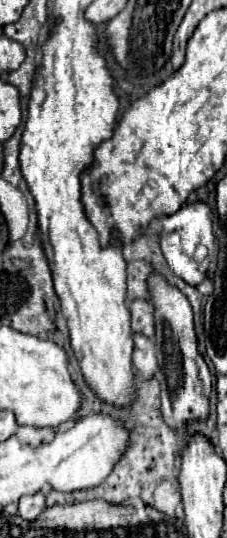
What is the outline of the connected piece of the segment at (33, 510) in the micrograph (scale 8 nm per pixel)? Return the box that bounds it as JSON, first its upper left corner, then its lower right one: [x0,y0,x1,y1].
[17,492,45,522]

